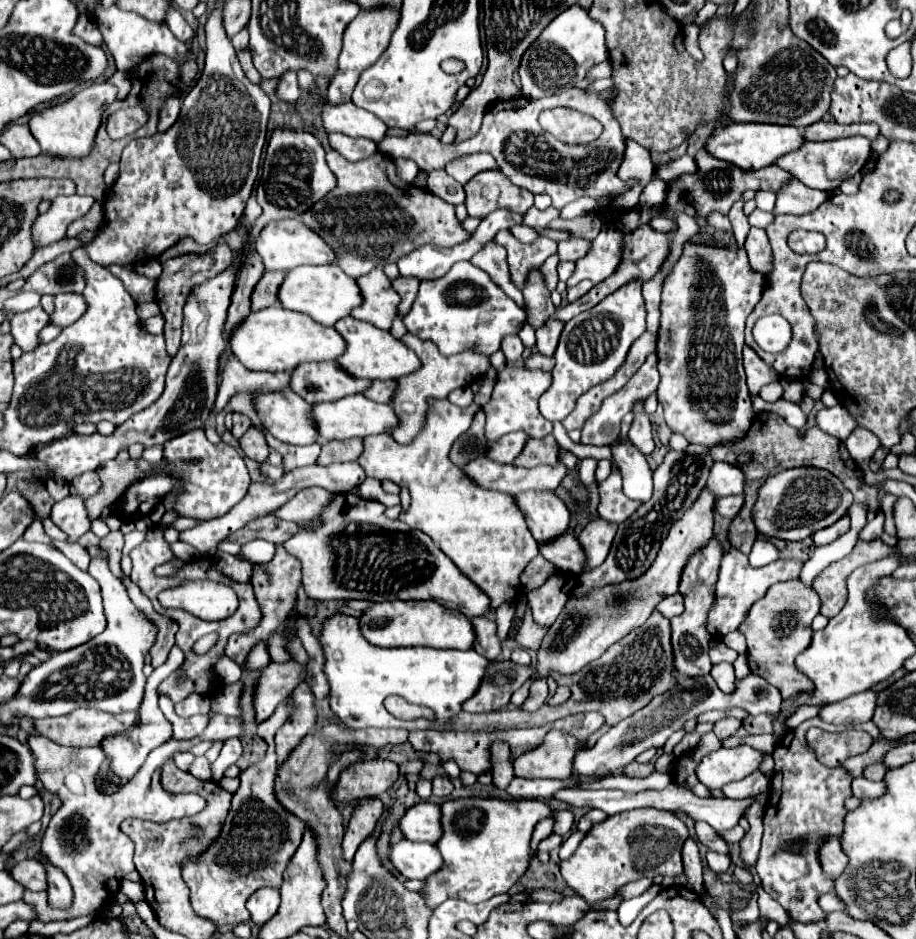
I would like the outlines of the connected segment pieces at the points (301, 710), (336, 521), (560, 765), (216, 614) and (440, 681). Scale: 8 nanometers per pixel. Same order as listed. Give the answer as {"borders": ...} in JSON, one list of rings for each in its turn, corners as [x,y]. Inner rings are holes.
{"borders":[[[[303,682],[299,684],[293,694],[291,700],[295,704],[295,710],[291,714],[291,718],[277,730],[275,734],[275,744],[277,744],[277,764],[281,766],[289,754],[301,744],[301,740],[313,730],[315,726],[315,696],[311,692],[311,688]]],[[[339,492],[323,506],[319,516],[315,516],[313,520],[307,520],[307,522],[297,522],[299,532],[293,538],[289,538],[283,546],[289,554],[293,554],[295,558],[301,560],[301,564],[303,564],[303,588],[305,588],[309,598],[313,598],[313,600],[341,600],[343,598],[343,600],[369,600],[369,602],[381,602],[381,600],[437,600],[439,604],[443,604],[447,608],[453,608],[453,610],[459,610],[467,616],[481,616],[481,614],[489,612],[487,610],[487,606],[489,606],[487,596],[475,584],[471,584],[465,574],[461,574],[461,570],[435,546],[435,542],[431,542],[431,538],[427,538],[427,534],[417,532],[417,530],[409,528],[407,524],[403,524],[399,520],[389,520],[383,512],[385,512],[385,506],[381,502],[375,502],[375,500],[365,502],[363,498],[359,498],[353,492]]],[[[553,728],[547,732],[539,748],[525,752],[513,760],[515,774],[523,778],[545,778],[545,770],[547,770],[547,774],[553,774],[553,776],[571,776],[573,772],[571,762],[575,754],[581,752],[585,746],[587,746],[585,742],[573,738],[571,734]],[[561,744],[563,744],[563,752],[559,750]]],[[[209,580],[183,582],[179,588],[161,592],[159,602],[167,608],[183,608],[203,620],[221,620],[237,610],[233,588]]],[[[347,614],[327,616],[323,620],[317,640],[319,640],[319,644],[323,648],[323,656],[325,656],[323,672],[331,686],[331,710],[347,728],[355,728],[355,730],[369,728],[369,726],[373,726],[373,728],[405,728],[405,730],[449,730],[449,726],[461,712],[463,702],[467,698],[471,698],[475,694],[475,690],[479,688],[479,682],[481,682],[481,678],[485,674],[485,666],[487,666],[487,660],[483,656],[475,654],[475,650],[461,652],[461,650],[437,650],[437,648],[423,648],[423,646],[387,650],[387,648],[371,646],[359,634],[357,618],[347,616]],[[391,694],[399,694],[409,704],[419,704],[419,706],[431,708],[435,712],[435,720],[405,722],[405,720],[395,718],[383,706],[383,700]]]]}

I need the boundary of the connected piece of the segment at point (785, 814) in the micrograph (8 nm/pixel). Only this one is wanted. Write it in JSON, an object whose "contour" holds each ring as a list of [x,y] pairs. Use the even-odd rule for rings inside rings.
{"contour":[[[811,718],[799,724],[795,730],[789,730],[777,744],[773,752],[775,772],[771,778],[771,790],[769,790],[771,796],[763,820],[765,830],[763,830],[763,840],[761,840],[759,860],[757,860],[757,870],[765,892],[773,900],[777,900],[793,920],[799,922],[825,918],[825,912],[819,908],[817,898],[819,894],[833,892],[833,886],[819,866],[815,854],[815,846],[819,846],[819,840],[815,838],[815,834],[821,832],[821,834],[841,836],[843,818],[847,814],[843,802],[845,798],[851,796],[851,778],[845,774],[845,770],[827,768],[819,764],[815,754],[811,754],[811,750],[807,748],[805,732],[811,726],[821,726],[825,730],[841,730],[839,726],[831,726],[831,724],[827,726],[819,718]]]}

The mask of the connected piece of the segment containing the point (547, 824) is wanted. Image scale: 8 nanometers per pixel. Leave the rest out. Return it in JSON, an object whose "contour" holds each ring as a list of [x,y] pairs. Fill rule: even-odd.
{"contour":[[[547,816],[547,818],[539,820],[539,824],[535,826],[535,832],[533,832],[533,840],[531,840],[533,852],[537,852],[537,844],[553,832],[553,824],[555,824],[555,818],[553,816]]]}

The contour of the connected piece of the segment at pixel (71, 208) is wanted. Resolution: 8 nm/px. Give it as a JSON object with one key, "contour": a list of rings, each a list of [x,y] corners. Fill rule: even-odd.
{"contour":[[[79,194],[57,196],[51,202],[51,208],[45,214],[39,214],[31,226],[31,238],[35,250],[63,240],[69,224],[85,216],[91,210],[93,202],[95,200],[91,196],[79,196]]]}

